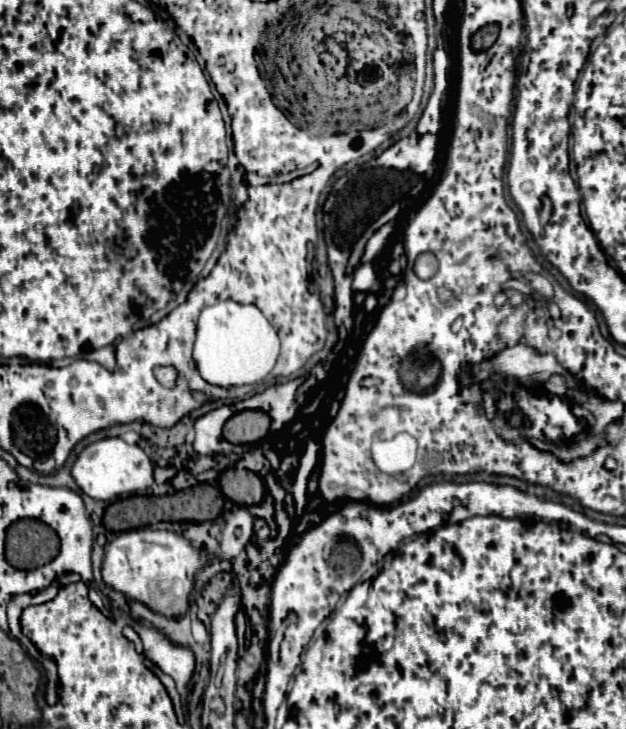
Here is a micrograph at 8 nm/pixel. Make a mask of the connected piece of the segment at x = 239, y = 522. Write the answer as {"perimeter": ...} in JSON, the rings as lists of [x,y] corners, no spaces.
{"perimeter":[[[233,506],[223,514],[225,527],[222,529],[220,552],[218,558],[232,560],[244,551],[244,546],[250,542],[254,534],[254,518],[250,510],[243,506]]]}

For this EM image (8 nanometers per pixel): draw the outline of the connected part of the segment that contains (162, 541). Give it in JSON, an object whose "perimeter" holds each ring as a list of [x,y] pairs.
{"perimeter":[[[146,526],[120,532],[117,534],[116,540],[112,540],[108,544],[106,556],[104,556],[104,566],[102,566],[102,576],[104,576],[104,582],[108,586],[116,588],[118,592],[122,592],[134,600],[148,604],[154,612],[160,612],[164,616],[182,616],[188,610],[188,600],[192,594],[194,576],[204,566],[204,562],[208,562],[208,560],[212,560],[212,556],[204,558],[182,533],[168,532],[168,530]]]}

